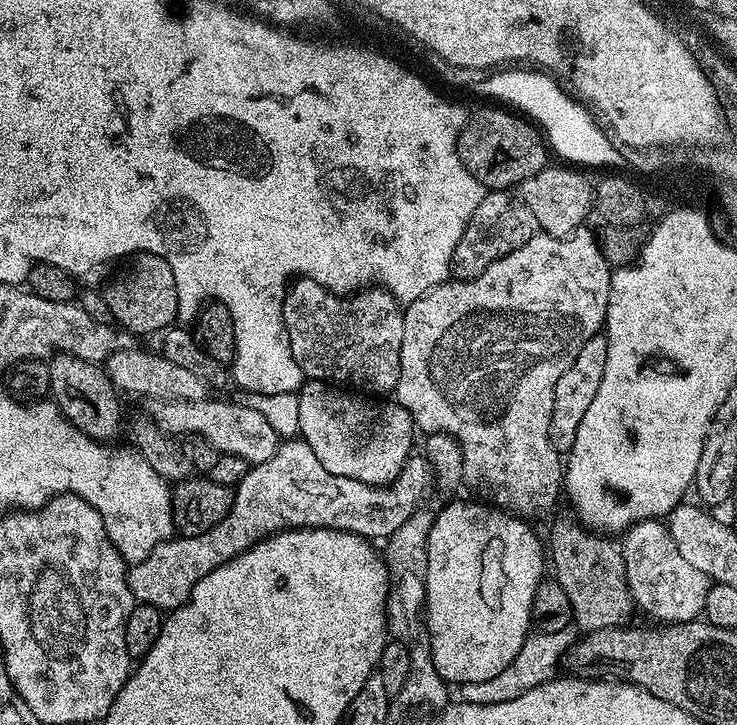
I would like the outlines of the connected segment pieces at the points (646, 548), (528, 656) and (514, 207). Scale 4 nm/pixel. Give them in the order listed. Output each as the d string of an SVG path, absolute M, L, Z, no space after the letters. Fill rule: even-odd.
M654 519L633 524L623 533L620 549L624 555L626 582L632 603L639 611L641 608L654 619L660 620L656 622L694 620L704 612L709 578L702 570L690 566L682 554L678 554L678 546L674 546L674 538L670 538L667 523Z
M552 631L529 633L527 639L524 640L523 646L515 655L515 658L510 665L506 666L505 670L496 674L493 678L486 679L485 682L464 683L459 687L459 696L463 701L478 704L500 704L500 702L508 702L522 696L524 692L532 690L532 688L551 680L557 675L558 664L563 663L567 651L575 643L575 635L573 631Z
M508 190L485 191L482 202L478 202L478 210L470 218L462 238L458 238L458 246L452 255L451 275L457 280L473 280L486 270L498 258L518 250L518 246L526 246L530 238L538 235L534 214L520 199L519 195Z

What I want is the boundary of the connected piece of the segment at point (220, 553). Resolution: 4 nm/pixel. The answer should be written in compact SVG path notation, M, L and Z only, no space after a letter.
M302 438L296 440L285 439L274 454L274 458L266 458L266 462L254 464L249 467L246 478L236 485L232 497L232 505L226 518L206 534L197 536L177 535L170 540L164 540L142 562L131 565L128 570L128 585L132 591L133 601L149 604L161 610L180 608L192 596L194 586L210 570L218 570L226 562L238 558L242 553L255 546L267 536L276 532L287 532L301 528L329 528L353 532L373 542L387 541L389 536L417 511L420 499L428 492L428 476L430 480L430 465L427 459L412 458L407 461L406 467L398 474L393 484L381 486L358 482L354 478L342 478L338 474L330 474L322 462L314 455L314 450Z

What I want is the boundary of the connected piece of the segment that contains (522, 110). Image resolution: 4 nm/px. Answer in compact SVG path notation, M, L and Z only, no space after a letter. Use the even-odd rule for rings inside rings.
M504 68L493 71L490 74L493 75L488 78L481 77L475 83L474 90L482 96L502 100L501 103L516 109L521 115L534 121L545 134L546 142L553 153L566 159L563 161L567 163L583 167L625 165L625 153L613 142L597 119L590 116L591 111L570 95L555 77L534 68L514 69Z

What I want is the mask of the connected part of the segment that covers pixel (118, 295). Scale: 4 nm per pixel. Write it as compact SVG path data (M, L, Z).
M138 252L131 257L129 266L125 272L120 272L108 284L108 289L103 289L102 295L106 304L113 312L115 323L123 331L135 334L137 337L148 336L151 332L163 333L169 326L177 323L176 311L178 310L178 286L174 282L174 270L170 270L166 258L158 258L158 254Z

